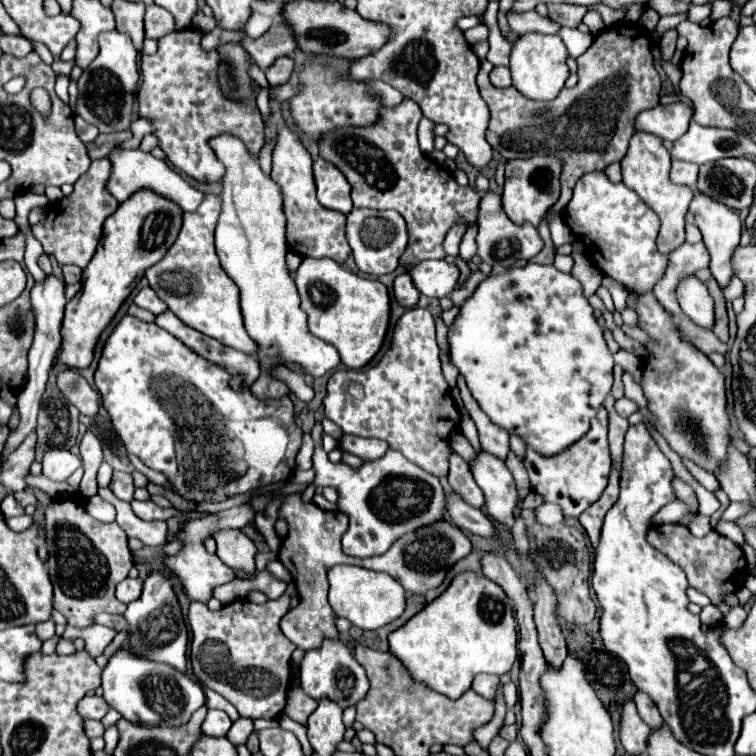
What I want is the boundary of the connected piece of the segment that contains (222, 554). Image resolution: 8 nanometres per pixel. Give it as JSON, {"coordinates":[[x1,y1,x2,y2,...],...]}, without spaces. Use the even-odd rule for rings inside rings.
{"coordinates":[[224,528,212,532,212,538,216,540,216,554,218,558,230,566,232,570,244,570,244,572,254,572,254,556,256,556,256,546,254,542,236,528]]}

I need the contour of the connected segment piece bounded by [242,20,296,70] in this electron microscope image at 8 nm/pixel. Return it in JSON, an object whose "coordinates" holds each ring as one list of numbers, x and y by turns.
{"coordinates":[[274,22,270,26,270,30,266,34,262,34,260,38,250,38,250,36,242,36,244,48,246,52,256,60,256,64,266,70,272,66,272,62,280,56,290,56,296,48,296,40,292,36,292,28,288,28,288,24,282,22]]}

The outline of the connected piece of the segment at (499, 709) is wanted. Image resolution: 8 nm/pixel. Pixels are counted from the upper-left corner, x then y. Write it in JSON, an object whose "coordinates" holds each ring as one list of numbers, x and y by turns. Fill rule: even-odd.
{"coordinates":[[498,690,494,718,492,718,488,724,484,724,484,726,476,728,476,732,474,732,474,740,476,740,484,750,488,748,488,744,492,742,492,738,500,732,500,728,502,728,502,724,504,724,504,716,506,716,506,704,502,702,502,692]]}

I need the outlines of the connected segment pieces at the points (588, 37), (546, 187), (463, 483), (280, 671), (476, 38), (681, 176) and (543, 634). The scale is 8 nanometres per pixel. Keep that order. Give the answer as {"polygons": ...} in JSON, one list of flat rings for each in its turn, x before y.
{"polygons":[[[560,28,558,36,566,44,568,56,572,56,572,58,578,58,580,54,584,54,590,48,590,44,594,42,594,34,582,34,576,28]],[[530,156,524,160,506,162,506,184,502,204,508,218,516,224,530,222,532,226,538,226,540,220,544,218,544,212,560,196,560,172,562,172,562,160,558,156]],[[452,452,450,460,450,470,448,470,448,484,472,506,482,508,484,506,484,494,480,492,478,484,472,478,472,472,468,468,468,462,458,456,456,452]],[[288,584,288,590,278,600,268,600,264,604,254,604,250,600,234,600,232,604,222,606,220,610,212,612,202,602,192,602,188,610,188,622,192,630,192,648,190,648,190,662,194,666,196,676,214,692,224,696,230,704,236,706,238,714,244,718,266,718,274,720,282,712,286,704,284,690,288,694,290,686,290,656,296,646,282,634,280,618,288,612,290,596,296,594,296,586]],[[479,24,471,29,463,32,466,41,470,46,473,46,475,43,484,41,488,39,489,30,484,24]],[[672,160,672,170,670,170,670,180,676,184,684,186,694,186,698,180,698,166,682,160]],[[542,578,536,580,534,620,536,620,538,638,540,638,540,646,542,646,546,662,552,668,560,668,560,664,564,662,568,652,566,652,566,642,562,636,562,630,556,620,556,594]]]}

